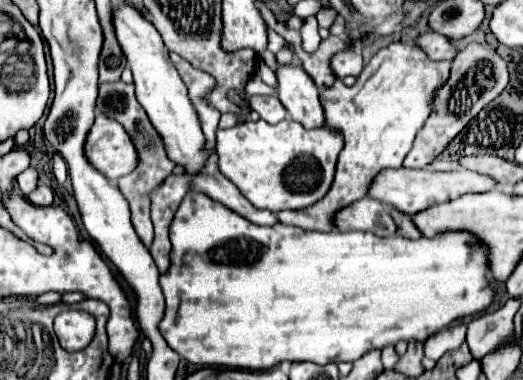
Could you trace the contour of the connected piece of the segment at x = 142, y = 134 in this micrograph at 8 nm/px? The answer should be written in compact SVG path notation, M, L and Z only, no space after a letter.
M122 80L110 82L110 84L102 84L96 104L98 104L98 110L100 112L104 112L106 116L118 120L126 128L126 132L130 134L130 138L132 138L138 154L140 154L140 166L132 174L120 178L118 180L118 188L124 194L124 198L130 202L132 224L134 224L134 230L136 230L138 238L142 240L144 246L150 246L152 244L152 238L154 238L154 230L152 230L152 222L150 222L150 198L148 196L150 196L150 192L154 188L158 188L158 184L162 184L162 180L166 180L166 176L172 174L172 170L174 170L176 164L166 158L166 150L164 150L162 138L152 128L152 124L150 124L144 108L138 104L132 84L124 84Z

